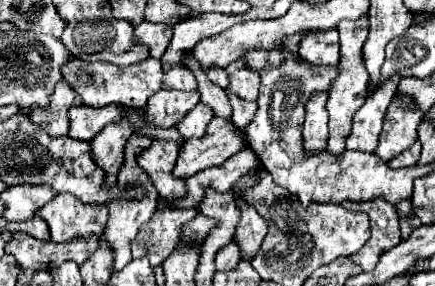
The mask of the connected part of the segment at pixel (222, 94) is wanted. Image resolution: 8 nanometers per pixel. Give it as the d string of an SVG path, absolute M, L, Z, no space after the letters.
M191 54L185 56L183 64L187 64L191 68L191 72L195 74L195 78L199 80L199 92L201 92L201 102L207 104L213 110L215 118L225 118L231 120L231 104L227 98L227 92L215 84L211 84L205 76L205 72L201 72L201 68L195 64L195 60L191 60Z

